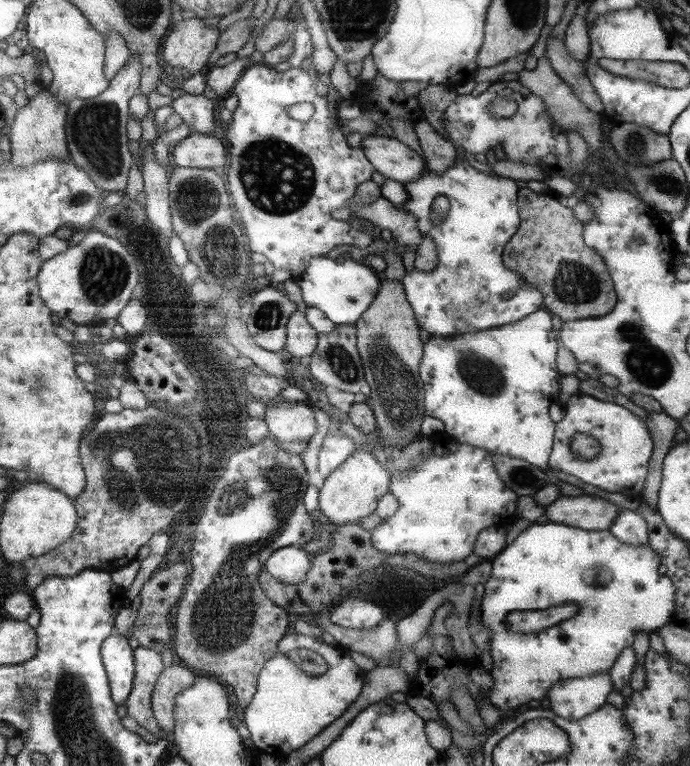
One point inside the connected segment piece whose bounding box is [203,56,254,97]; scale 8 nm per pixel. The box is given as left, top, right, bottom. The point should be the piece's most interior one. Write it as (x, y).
(221, 80)

